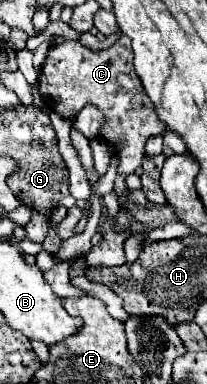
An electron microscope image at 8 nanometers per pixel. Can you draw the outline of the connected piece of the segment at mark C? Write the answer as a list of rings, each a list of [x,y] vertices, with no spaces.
[[[123,34],[111,48],[101,52],[91,52],[89,48],[73,40],[53,44],[39,72],[39,92],[45,98],[47,106],[63,118],[75,118],[89,102],[101,108],[107,118],[101,128],[101,138],[117,150],[121,160],[117,170],[119,176],[117,182],[114,182],[114,190],[119,194],[127,190],[123,182],[125,174],[135,172],[135,168],[141,166],[147,138],[165,132],[165,124],[157,120],[153,102],[149,100],[141,80],[135,74],[133,50],[129,48],[129,38]]]

